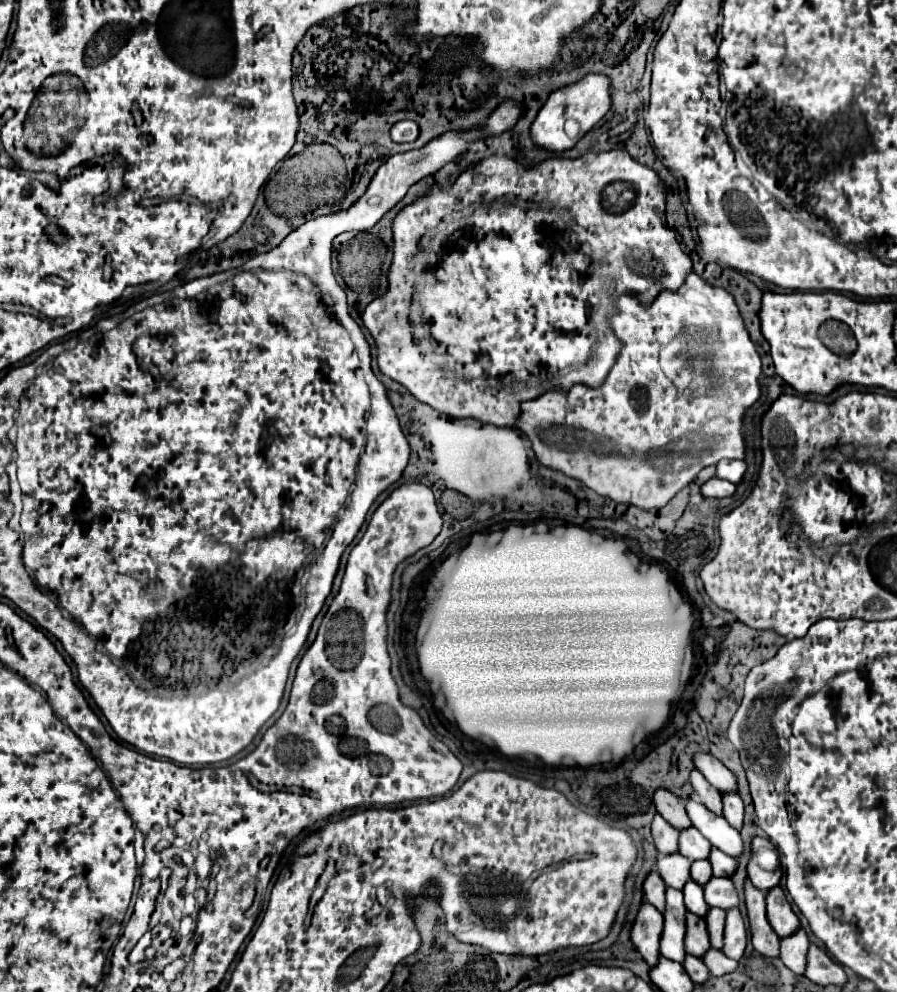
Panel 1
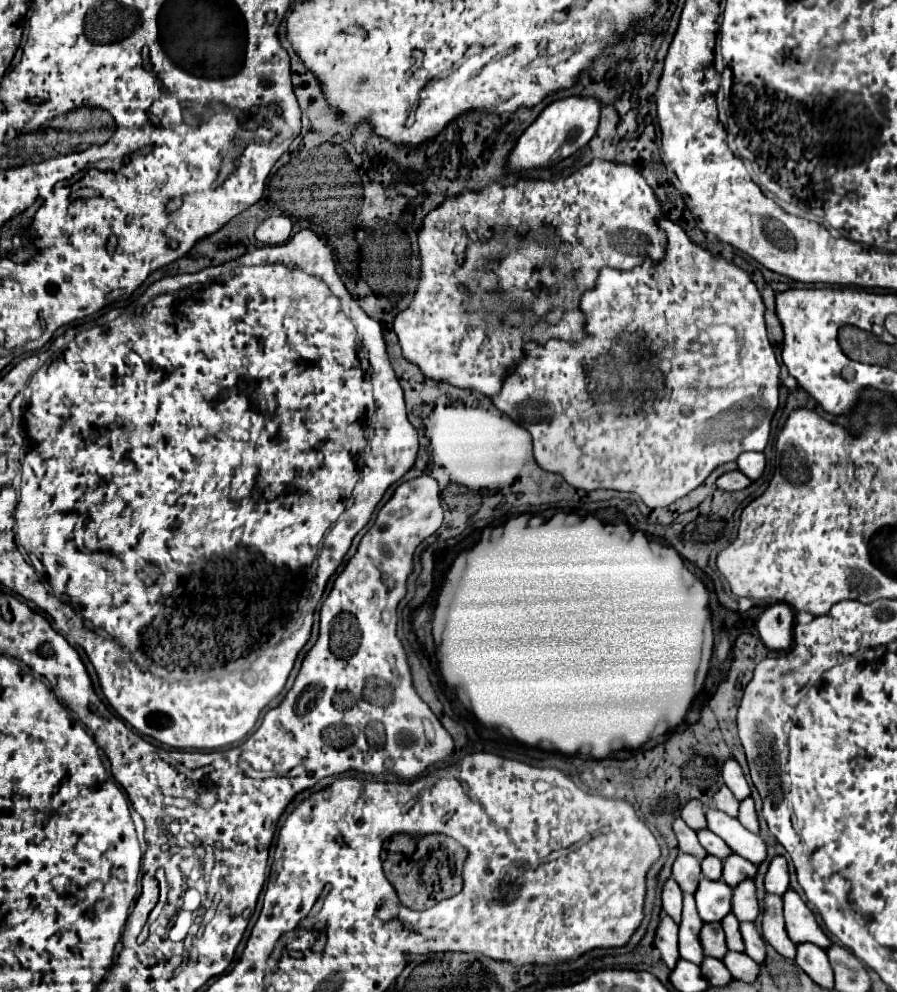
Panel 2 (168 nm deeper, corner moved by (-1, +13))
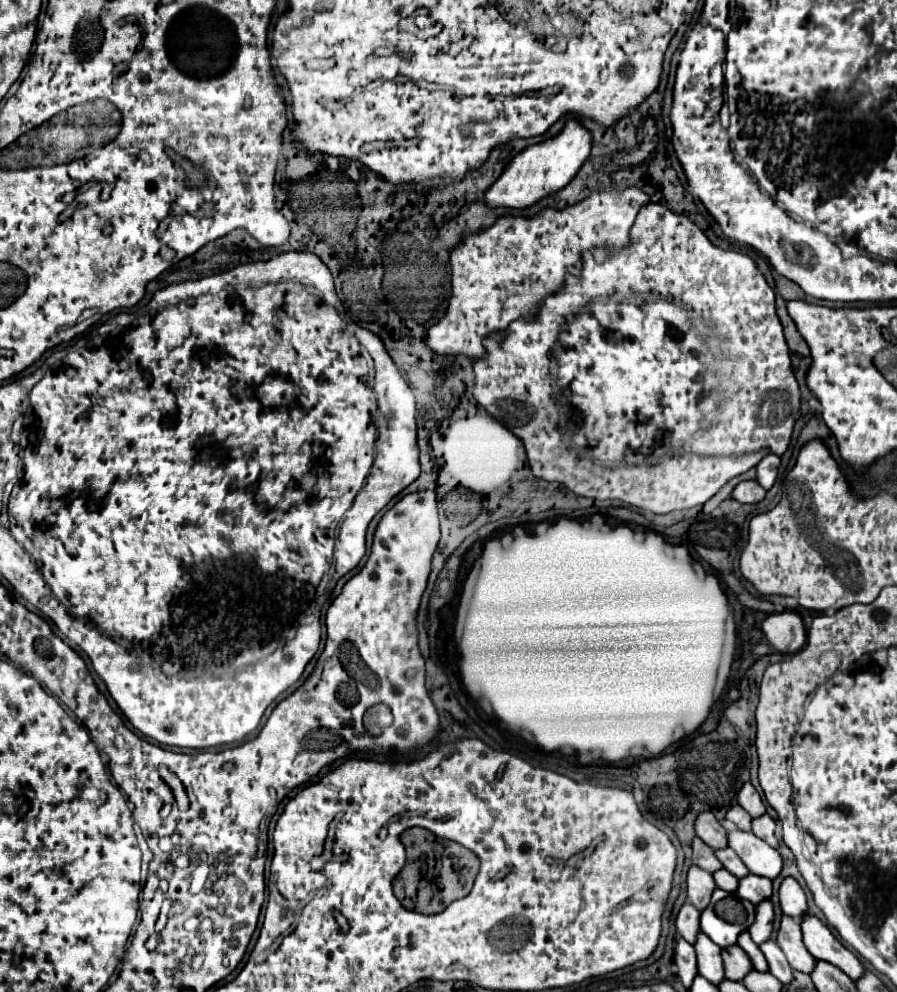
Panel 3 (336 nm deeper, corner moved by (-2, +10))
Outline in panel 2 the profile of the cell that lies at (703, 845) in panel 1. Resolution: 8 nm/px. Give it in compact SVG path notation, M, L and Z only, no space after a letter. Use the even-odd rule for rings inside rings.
M700 829L696 835L698 835L700 845L702 845L710 855L714 855L714 857L718 857L718 859L728 857L730 847L728 847L716 833L712 833L710 829Z

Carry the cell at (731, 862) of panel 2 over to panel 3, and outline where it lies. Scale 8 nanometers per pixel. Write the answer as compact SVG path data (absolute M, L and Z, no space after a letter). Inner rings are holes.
M749 874L745 876L745 880L739 880L737 896L749 900L751 904L761 904L763 900L769 900L771 894L773 894L773 882L769 878Z

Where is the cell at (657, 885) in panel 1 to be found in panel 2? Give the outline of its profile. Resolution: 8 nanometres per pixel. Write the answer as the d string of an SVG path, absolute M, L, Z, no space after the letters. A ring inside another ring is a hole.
M668 879L662 887L662 909L672 919L676 919L676 923L680 921L680 905L682 905L682 889L674 879Z

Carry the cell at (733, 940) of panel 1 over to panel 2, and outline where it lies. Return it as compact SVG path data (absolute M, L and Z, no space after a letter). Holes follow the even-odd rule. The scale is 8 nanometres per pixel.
M742 921L742 923L740 923L740 933L742 933L742 939L744 939L744 953L750 955L756 963L764 961L764 957L766 957L764 939L762 939L762 935L756 931L754 923Z

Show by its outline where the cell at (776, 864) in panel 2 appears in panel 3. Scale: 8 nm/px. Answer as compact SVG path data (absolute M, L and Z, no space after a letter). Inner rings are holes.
M785 878L781 888L779 888L779 900L781 900L781 908L787 916L791 918L803 918L807 912L807 896L803 892L803 888L797 884L797 880L793 878Z

